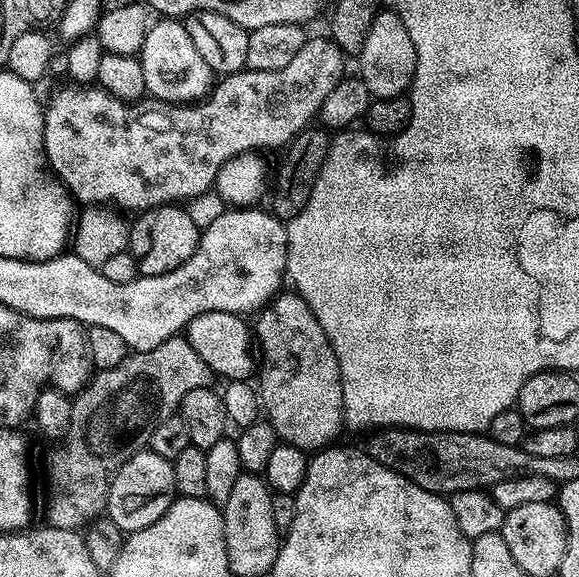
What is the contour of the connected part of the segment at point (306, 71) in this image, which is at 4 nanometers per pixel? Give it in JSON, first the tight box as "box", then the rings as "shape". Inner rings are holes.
{"box":[44,35,346,214],"shape":[[[325,35],[307,39],[306,45],[284,66],[284,70],[256,70],[251,72],[243,70],[234,72],[230,76],[222,76],[221,79],[211,87],[208,95],[197,102],[167,102],[155,100],[153,98],[143,98],[137,102],[130,102],[116,98],[108,94],[105,90],[97,86],[87,86],[85,83],[70,82],[67,88],[62,88],[47,103],[44,108],[44,146],[46,147],[46,161],[50,163],[50,171],[58,177],[59,181],[70,193],[71,197],[82,206],[112,206],[123,208],[126,212],[141,214],[149,211],[150,208],[158,208],[162,204],[178,204],[183,201],[189,202],[197,199],[198,196],[205,195],[211,191],[218,183],[220,170],[238,156],[247,154],[265,153],[265,148],[285,149],[301,132],[315,123],[316,117],[321,113],[325,98],[328,97],[334,87],[344,79],[346,64],[344,53],[333,40]]]}

